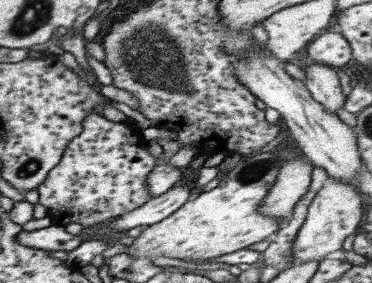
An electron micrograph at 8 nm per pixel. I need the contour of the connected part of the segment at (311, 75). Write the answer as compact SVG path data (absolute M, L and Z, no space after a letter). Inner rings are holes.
M312 62L305 67L303 73L303 83L312 100L320 104L325 114L336 115L337 111L343 108L345 96L334 67Z

